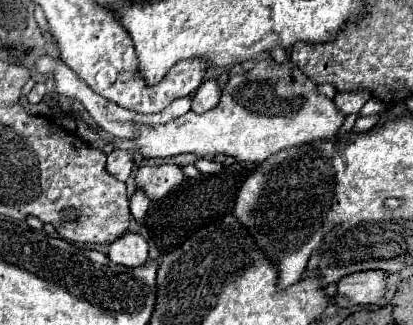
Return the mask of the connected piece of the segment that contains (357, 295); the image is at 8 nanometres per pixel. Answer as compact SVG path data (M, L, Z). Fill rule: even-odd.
M378 270L344 276L336 284L336 304L342 308L356 304L378 304L386 292L386 274Z

